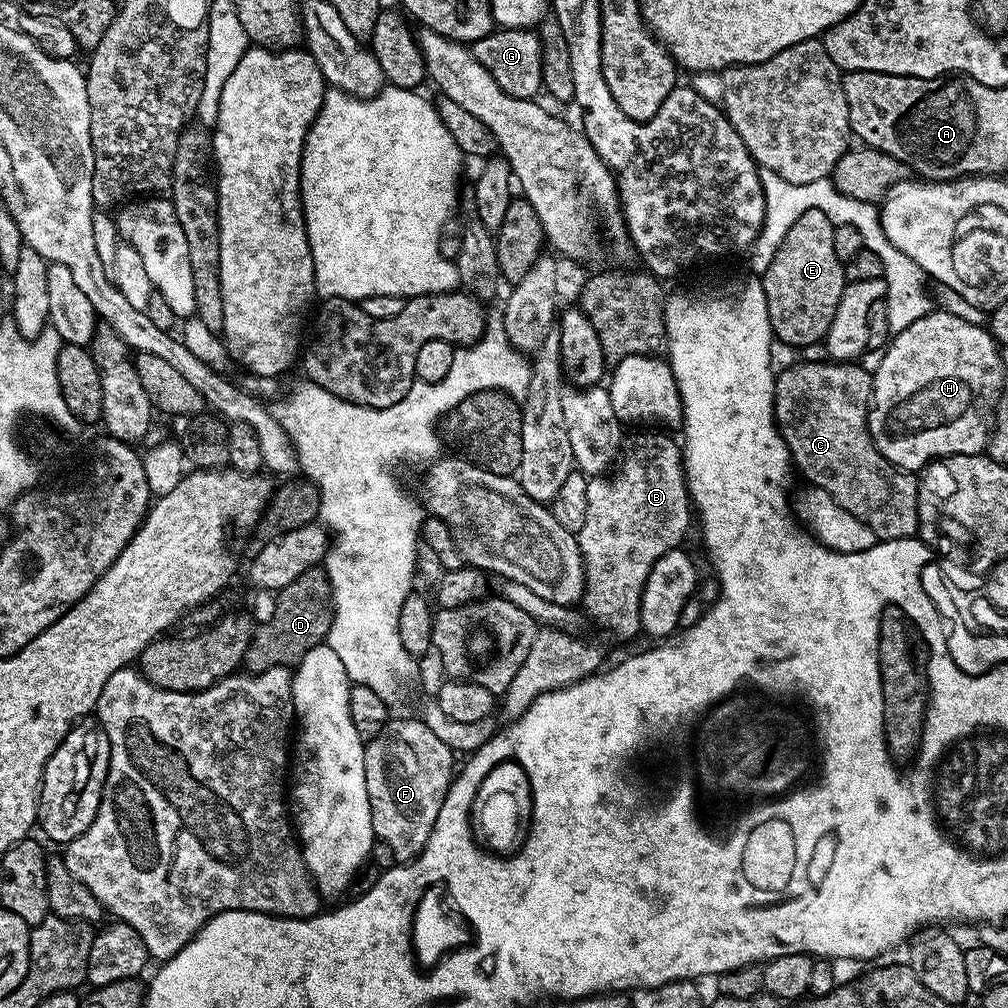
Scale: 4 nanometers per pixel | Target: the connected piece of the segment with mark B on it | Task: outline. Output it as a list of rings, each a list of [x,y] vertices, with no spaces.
[[[650,431],[654,432],[634,434],[623,441],[620,458],[622,469],[613,480],[604,474],[587,479],[586,520],[578,533],[580,553],[584,559],[583,611],[592,615],[594,623],[609,628],[614,635],[624,640],[641,635],[640,603],[651,568],[667,551],[684,544],[688,523],[694,520],[684,476],[683,449],[677,439],[675,442],[668,436],[669,433]]]

